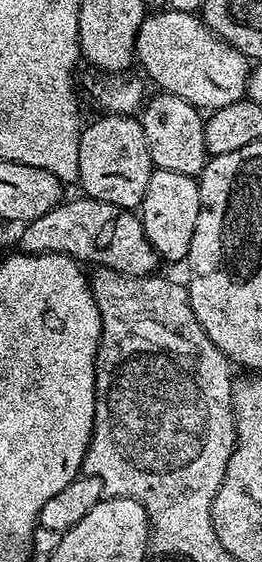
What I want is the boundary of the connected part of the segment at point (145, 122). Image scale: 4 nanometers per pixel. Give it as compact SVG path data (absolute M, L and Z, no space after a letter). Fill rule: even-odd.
M160 91L143 104L138 118L142 133L146 133L146 145L150 149L153 168L170 169L170 173L186 173L199 176L209 161L204 140L204 120L201 108L169 91Z

